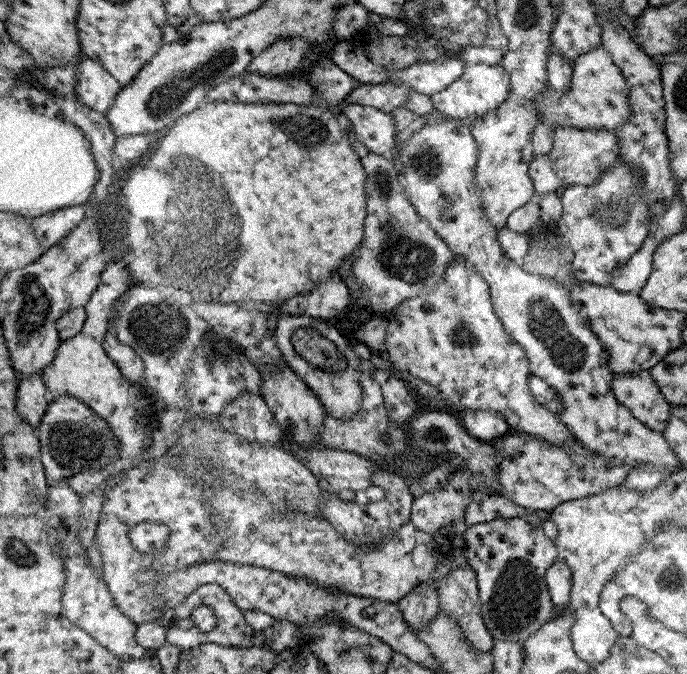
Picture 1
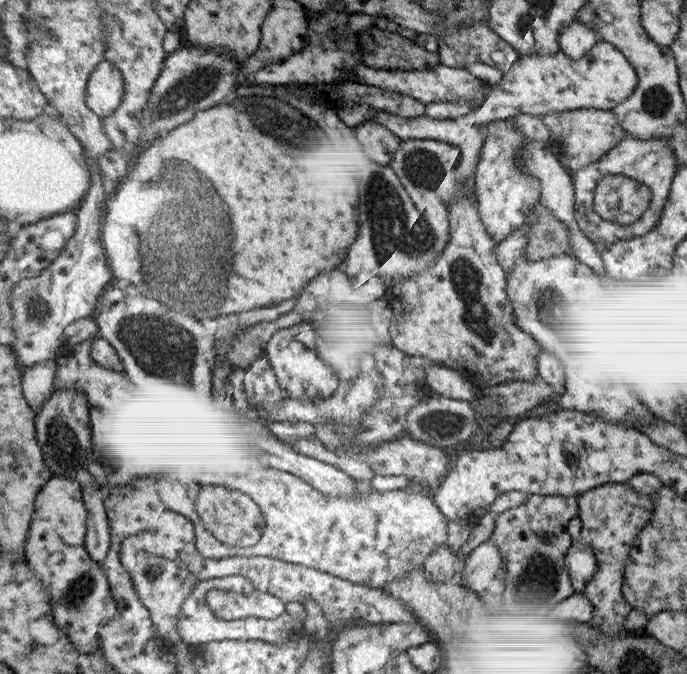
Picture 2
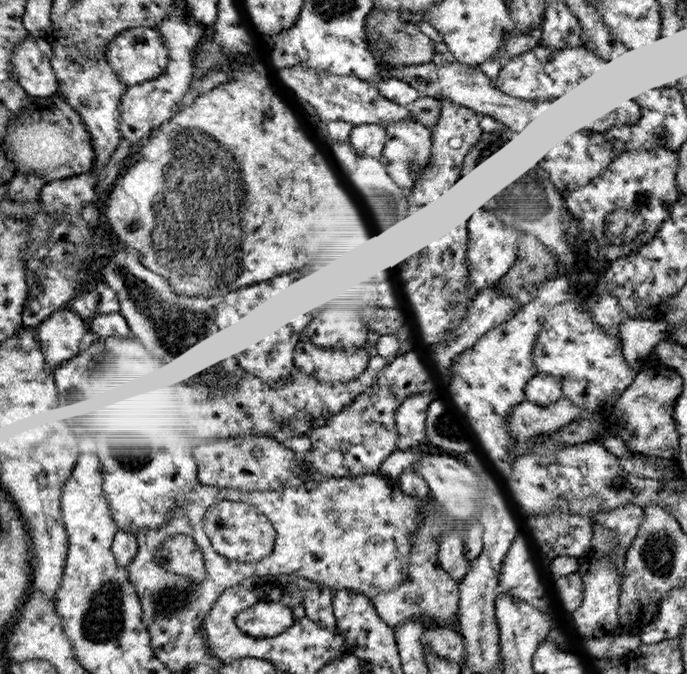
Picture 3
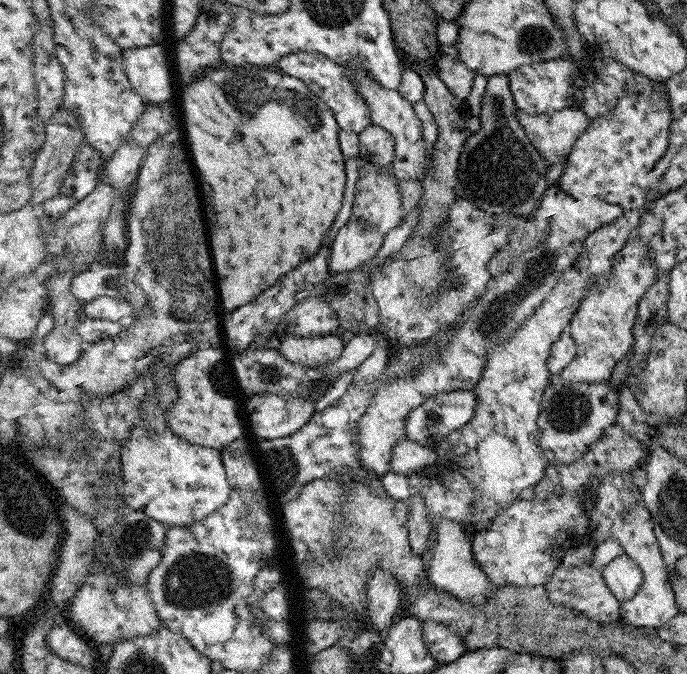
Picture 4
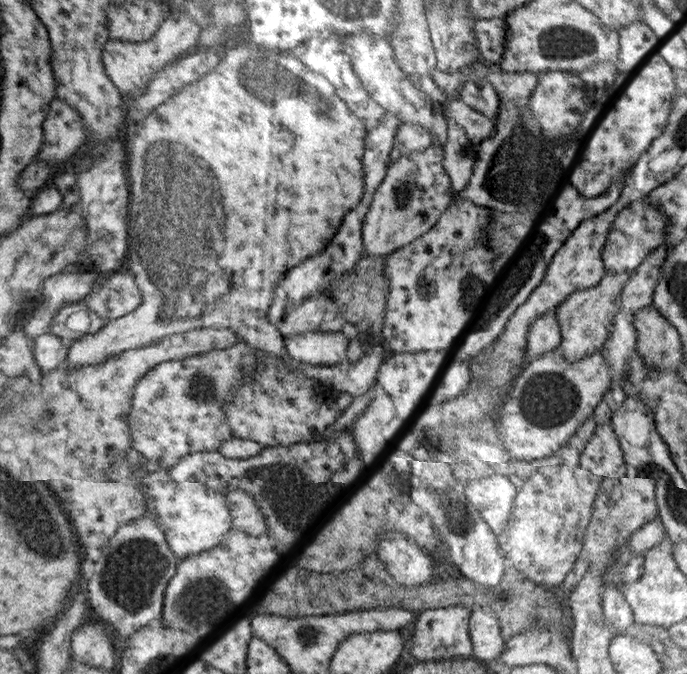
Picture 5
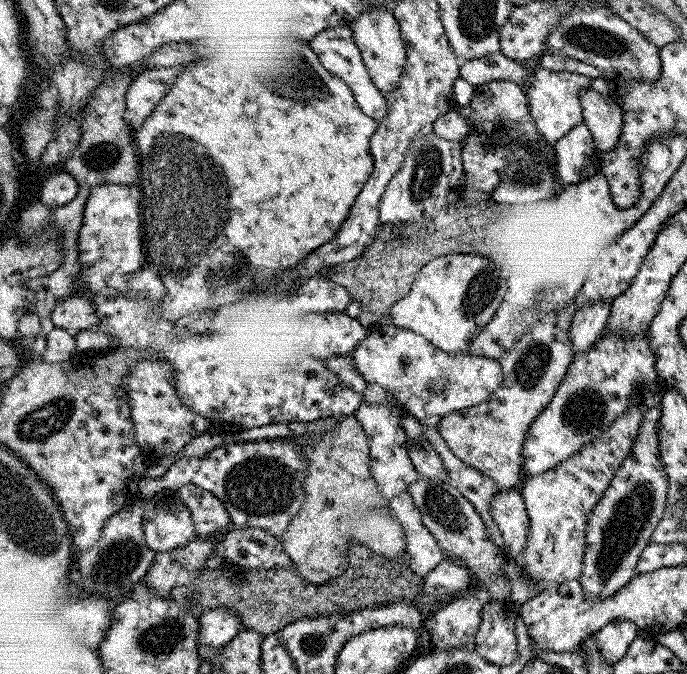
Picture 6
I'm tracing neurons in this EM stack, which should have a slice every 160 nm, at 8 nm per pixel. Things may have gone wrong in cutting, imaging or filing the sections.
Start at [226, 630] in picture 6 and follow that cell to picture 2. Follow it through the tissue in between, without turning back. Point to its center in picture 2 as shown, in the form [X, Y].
[252, 603]

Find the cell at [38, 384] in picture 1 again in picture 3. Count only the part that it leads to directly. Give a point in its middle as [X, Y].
[62, 336]

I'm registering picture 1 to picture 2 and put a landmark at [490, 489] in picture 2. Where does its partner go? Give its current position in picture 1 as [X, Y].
[482, 500]

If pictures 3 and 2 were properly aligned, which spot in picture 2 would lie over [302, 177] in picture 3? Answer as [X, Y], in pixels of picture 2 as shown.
[282, 206]

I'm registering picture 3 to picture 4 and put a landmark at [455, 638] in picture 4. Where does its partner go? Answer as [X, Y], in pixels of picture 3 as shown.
[490, 640]

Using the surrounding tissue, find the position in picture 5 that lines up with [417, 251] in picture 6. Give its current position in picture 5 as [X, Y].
[411, 257]

